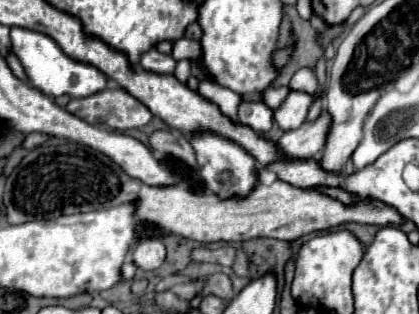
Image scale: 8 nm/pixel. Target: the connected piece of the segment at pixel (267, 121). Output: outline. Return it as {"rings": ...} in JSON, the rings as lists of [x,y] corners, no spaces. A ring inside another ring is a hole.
{"rings":[[[241,103],[239,123],[251,127],[255,133],[267,133],[273,127],[273,111],[265,103]]]}

